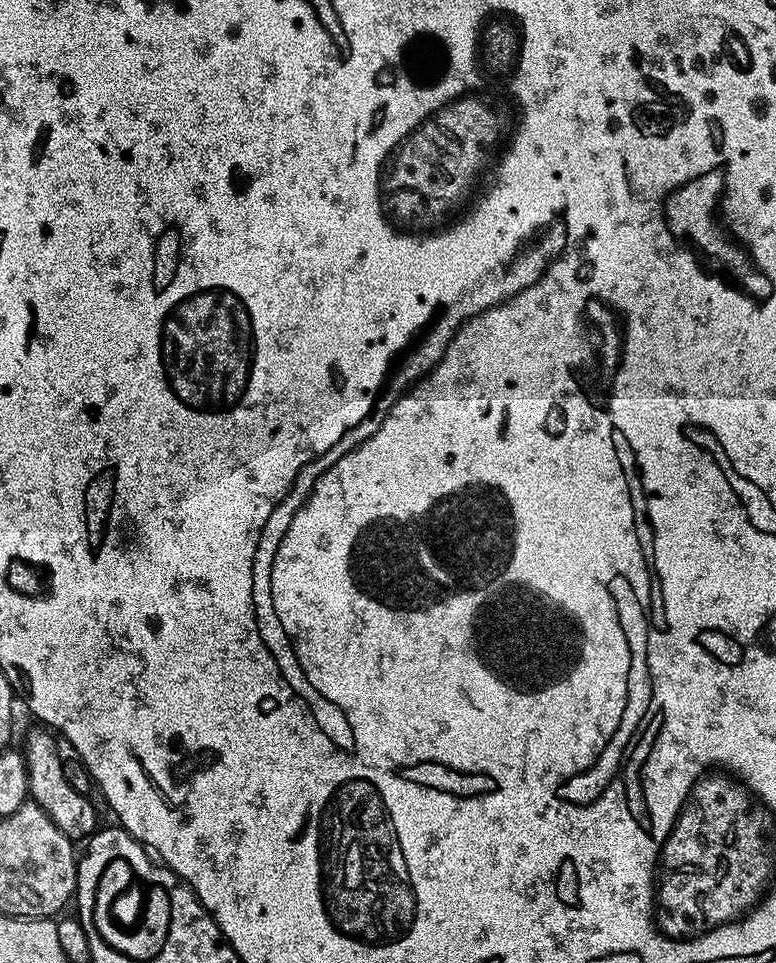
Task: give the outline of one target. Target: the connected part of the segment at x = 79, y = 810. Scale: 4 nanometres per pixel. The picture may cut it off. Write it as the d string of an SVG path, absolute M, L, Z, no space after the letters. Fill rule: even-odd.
M36 726L36 729L24 740L22 751L28 767L28 794L31 803L42 806L46 814L50 814L50 822L62 830L74 842L87 841L98 828L98 816L94 806L86 796L78 793L66 780L62 772L63 759L60 748L56 745L57 737L47 727Z

